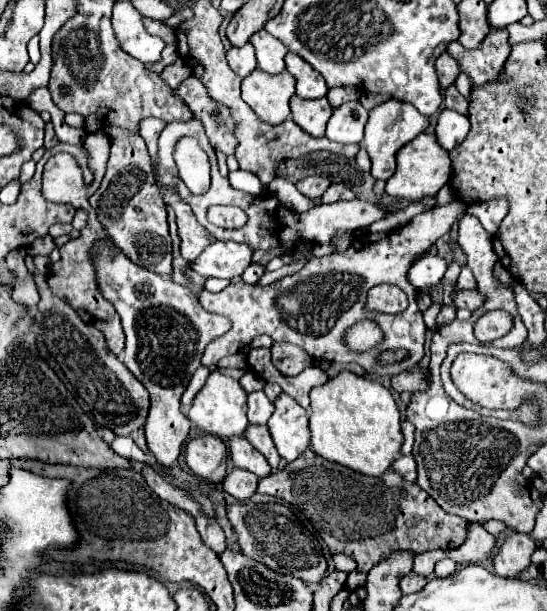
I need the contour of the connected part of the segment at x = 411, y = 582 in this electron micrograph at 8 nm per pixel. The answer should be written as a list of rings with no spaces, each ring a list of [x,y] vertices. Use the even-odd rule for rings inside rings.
[[[410,572],[402,578],[402,594],[414,594],[414,592],[420,592],[424,586],[426,586],[428,578],[424,576],[418,576],[416,572]]]

